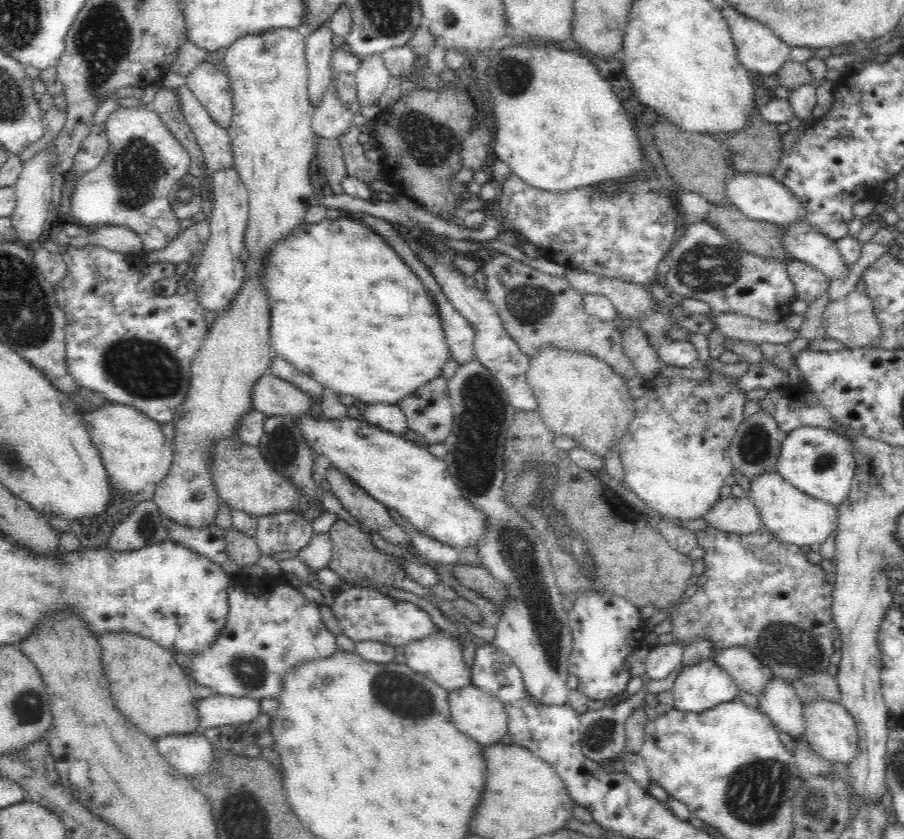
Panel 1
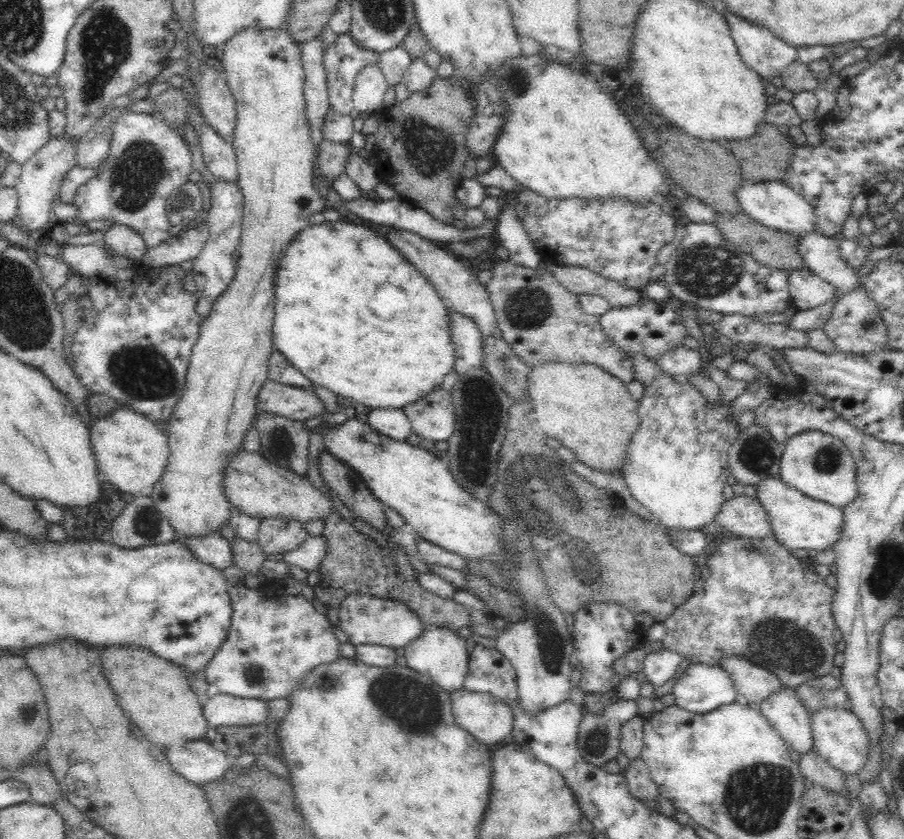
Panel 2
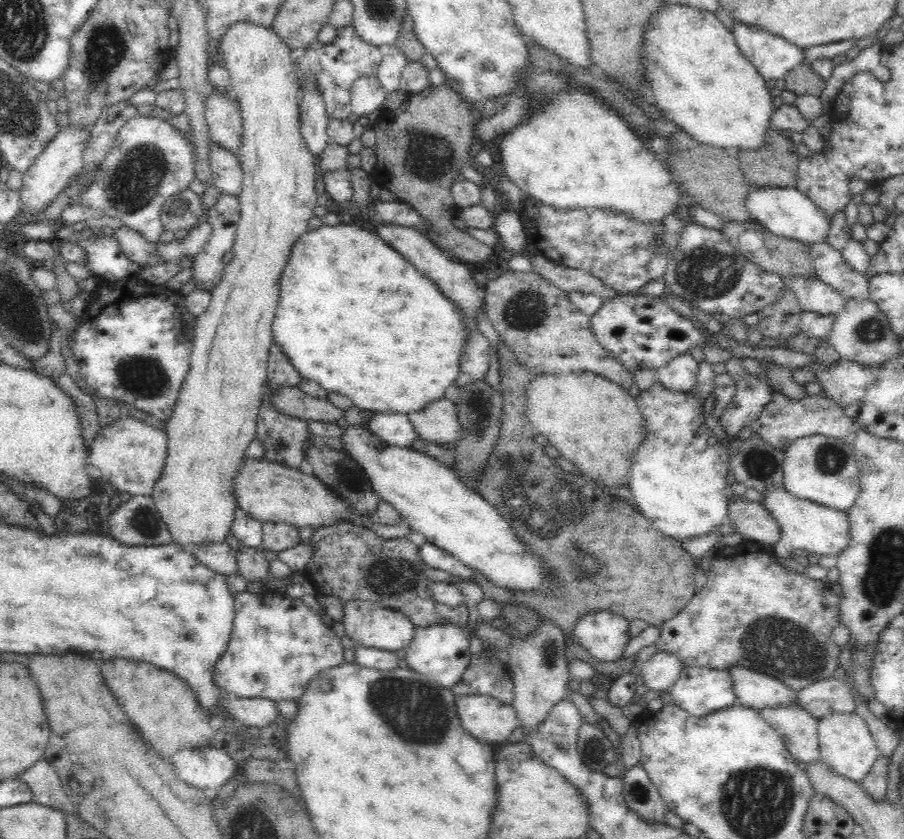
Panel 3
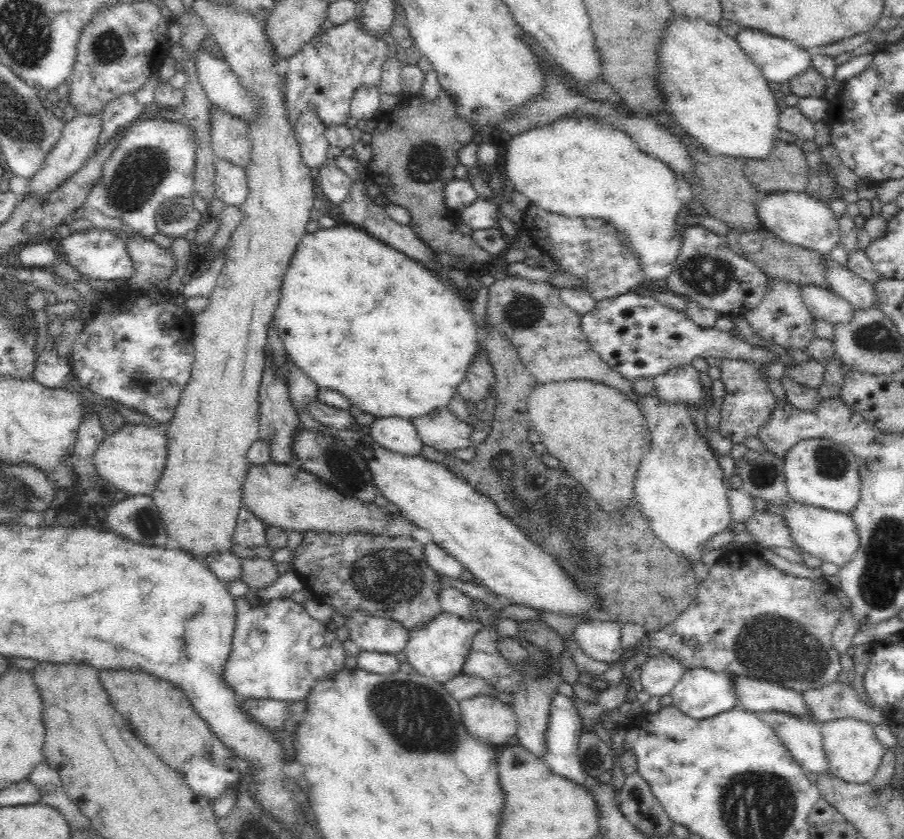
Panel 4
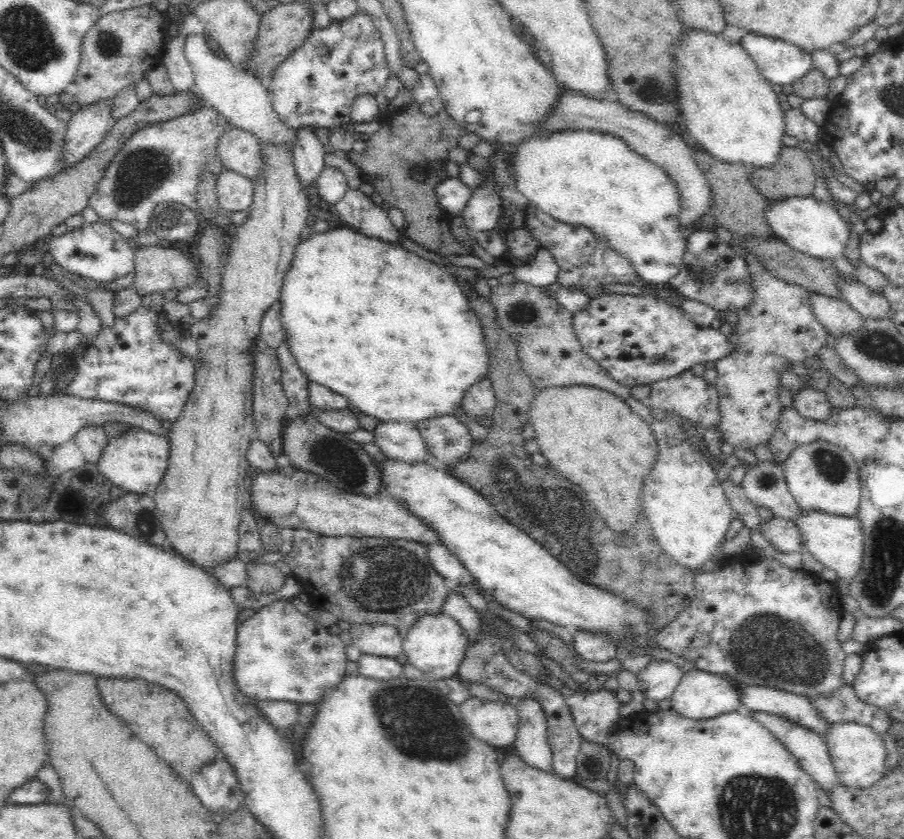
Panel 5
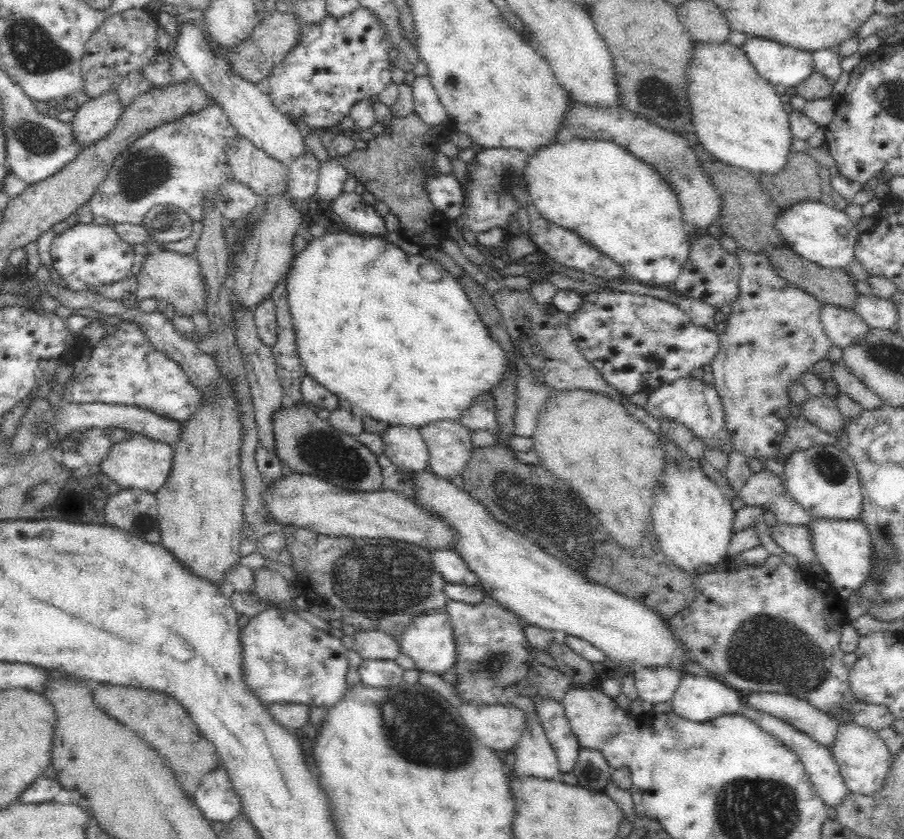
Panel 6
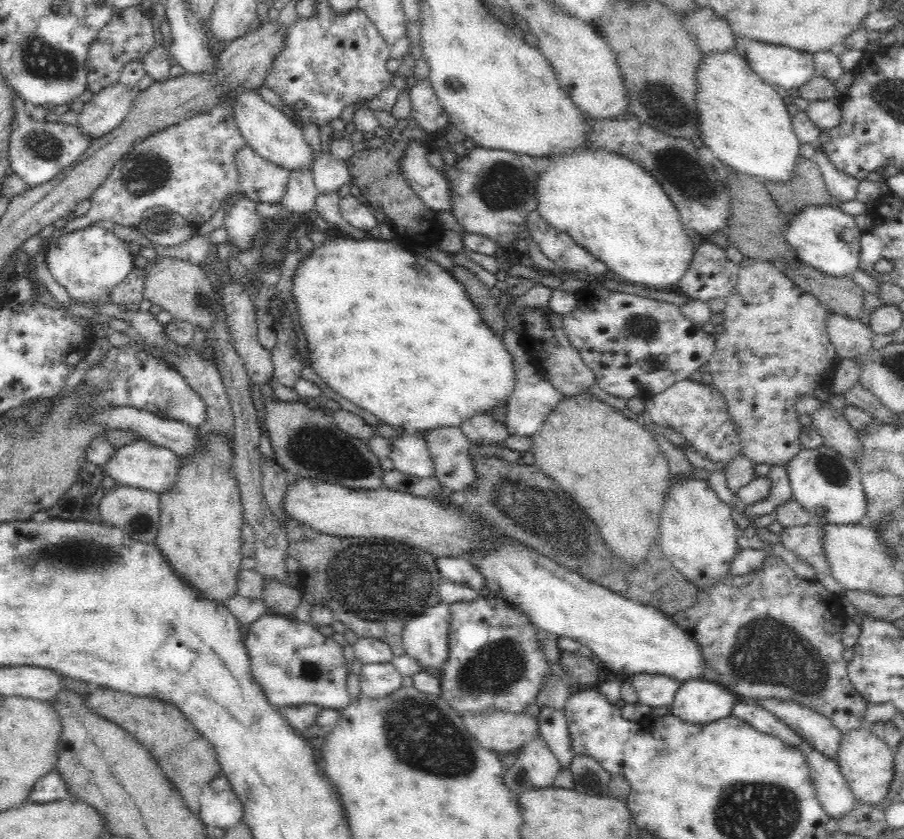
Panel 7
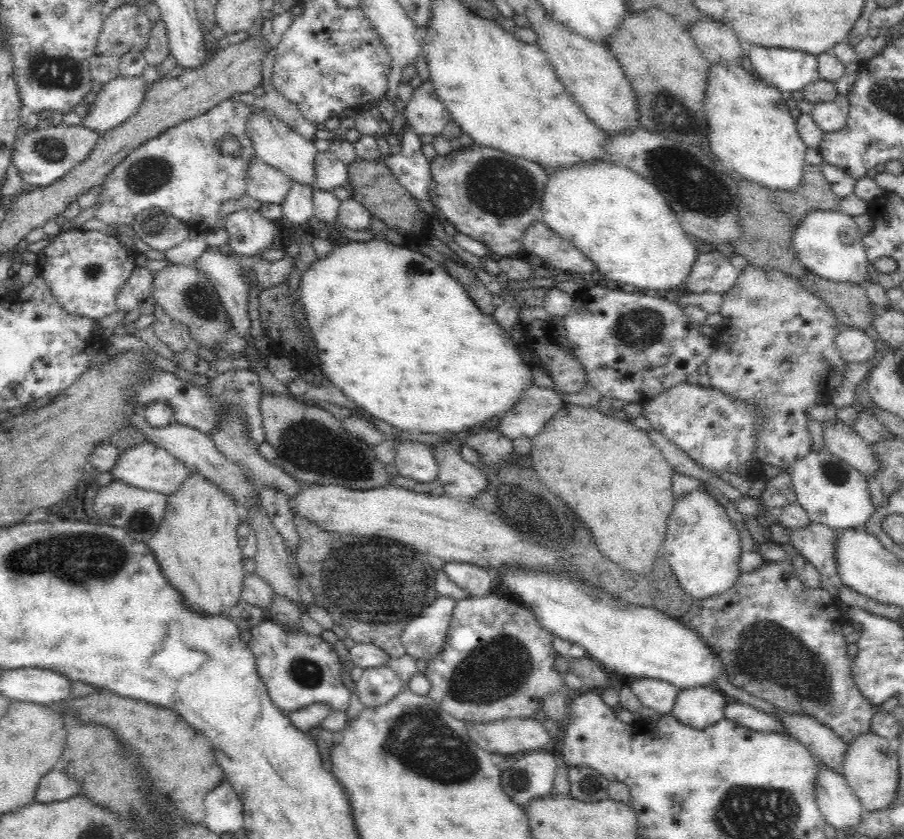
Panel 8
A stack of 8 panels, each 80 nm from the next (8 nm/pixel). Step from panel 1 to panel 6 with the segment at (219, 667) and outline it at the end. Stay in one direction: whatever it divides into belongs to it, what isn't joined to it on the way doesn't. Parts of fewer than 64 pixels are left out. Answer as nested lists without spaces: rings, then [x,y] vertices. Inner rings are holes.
[[[293,607],[259,609],[240,640],[244,682],[264,705],[302,703],[329,709],[345,697],[349,662],[342,641],[298,617]]]

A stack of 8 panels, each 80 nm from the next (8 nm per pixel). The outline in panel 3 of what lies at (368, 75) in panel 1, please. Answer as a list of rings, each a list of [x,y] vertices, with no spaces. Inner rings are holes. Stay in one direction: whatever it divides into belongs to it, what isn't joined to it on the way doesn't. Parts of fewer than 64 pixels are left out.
[[[358,78],[351,90],[352,119],[368,117],[383,107],[386,94],[377,78]]]

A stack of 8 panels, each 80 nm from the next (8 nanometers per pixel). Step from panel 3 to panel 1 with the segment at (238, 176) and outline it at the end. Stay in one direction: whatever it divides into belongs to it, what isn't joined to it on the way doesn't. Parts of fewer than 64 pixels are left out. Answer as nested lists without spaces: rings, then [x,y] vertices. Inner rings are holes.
[[[187,85],[176,89],[175,93],[180,101],[184,118],[196,137],[198,147],[202,150],[205,165],[213,172],[234,167],[231,138],[227,130],[214,122]]]

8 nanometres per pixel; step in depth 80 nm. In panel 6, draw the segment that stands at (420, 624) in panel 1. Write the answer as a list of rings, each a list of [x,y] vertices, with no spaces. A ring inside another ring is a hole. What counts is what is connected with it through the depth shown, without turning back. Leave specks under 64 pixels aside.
[[[357,631],[353,649],[364,660],[394,660],[401,653],[399,644],[382,631]]]

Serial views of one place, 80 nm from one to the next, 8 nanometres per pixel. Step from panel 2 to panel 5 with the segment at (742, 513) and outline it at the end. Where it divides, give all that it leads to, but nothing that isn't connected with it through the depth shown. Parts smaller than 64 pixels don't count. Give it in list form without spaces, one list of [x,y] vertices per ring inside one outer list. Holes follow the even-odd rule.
[[[773,517],[771,520],[762,521],[759,530],[766,541],[776,547],[777,552],[802,553],[805,550],[800,531],[790,520]]]

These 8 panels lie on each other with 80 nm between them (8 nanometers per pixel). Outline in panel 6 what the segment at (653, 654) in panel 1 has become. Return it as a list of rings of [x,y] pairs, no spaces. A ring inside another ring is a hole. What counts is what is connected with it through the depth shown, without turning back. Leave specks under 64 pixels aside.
[[[672,667],[635,668],[632,677],[638,691],[637,697],[655,705],[672,700],[683,674]]]

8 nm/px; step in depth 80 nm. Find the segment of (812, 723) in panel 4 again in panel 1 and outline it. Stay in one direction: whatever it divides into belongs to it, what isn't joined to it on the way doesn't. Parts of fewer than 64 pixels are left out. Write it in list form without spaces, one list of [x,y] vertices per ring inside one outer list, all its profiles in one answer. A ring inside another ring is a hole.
[[[774,676],[758,696],[760,710],[770,719],[776,729],[796,741],[805,738],[805,722],[802,701],[792,683]]]

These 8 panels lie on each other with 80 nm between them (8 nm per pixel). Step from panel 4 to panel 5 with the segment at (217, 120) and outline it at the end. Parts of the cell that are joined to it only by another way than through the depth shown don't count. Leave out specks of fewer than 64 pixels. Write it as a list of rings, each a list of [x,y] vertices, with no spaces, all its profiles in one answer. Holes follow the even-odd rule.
[[[230,127],[216,145],[216,152],[226,169],[250,179],[254,184],[265,169],[261,144],[252,133]]]

